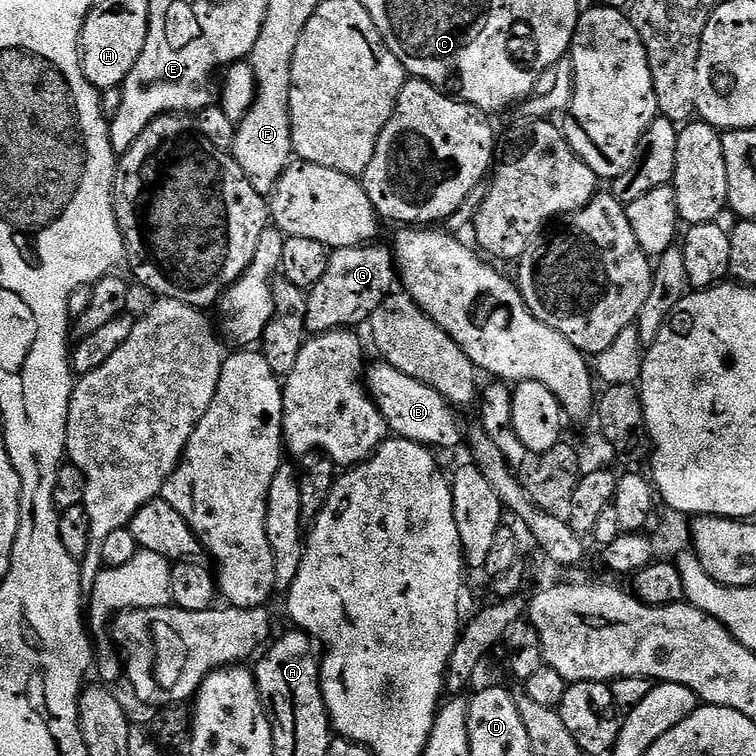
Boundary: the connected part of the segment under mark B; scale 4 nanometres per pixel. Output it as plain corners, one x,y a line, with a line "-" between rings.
377,362
366,372
366,387
372,401
388,422
388,431
393,437
423,444
429,449
456,448
466,436
466,428
460,425
461,413
448,404
442,394
407,377
400,370
385,362

